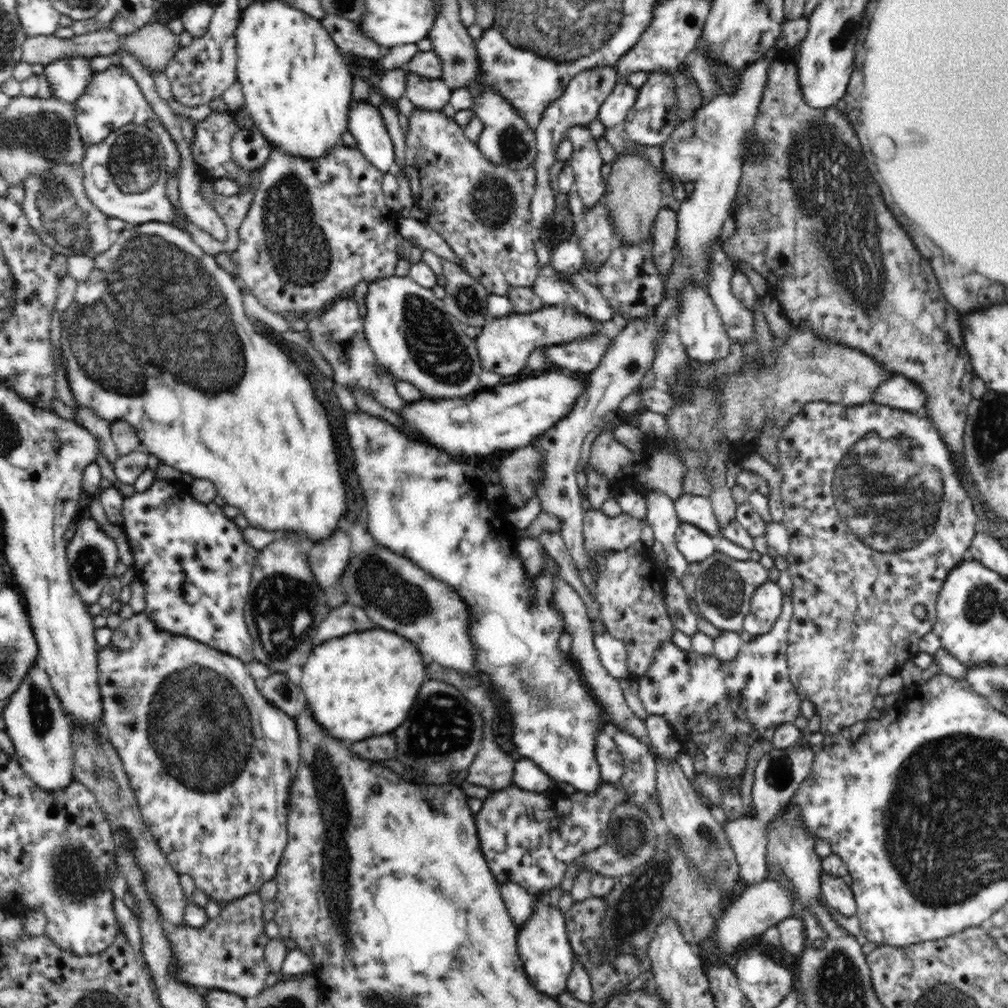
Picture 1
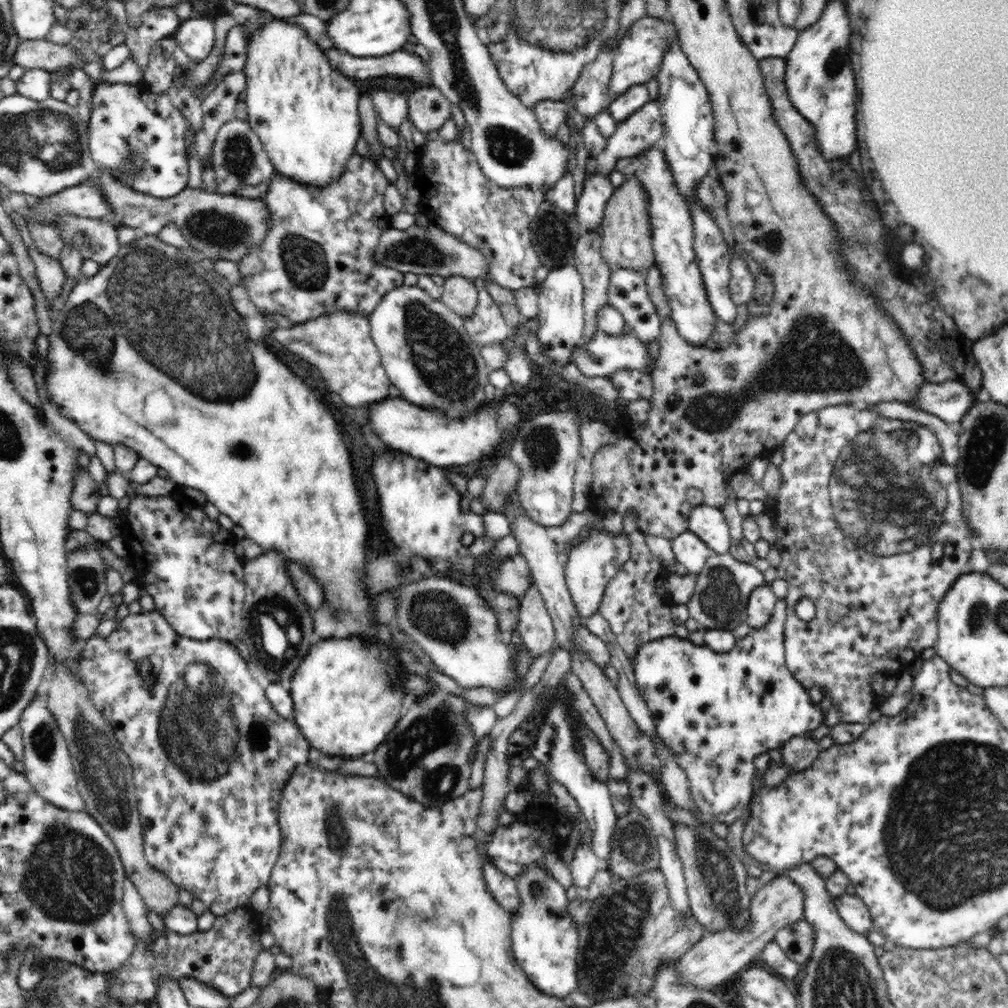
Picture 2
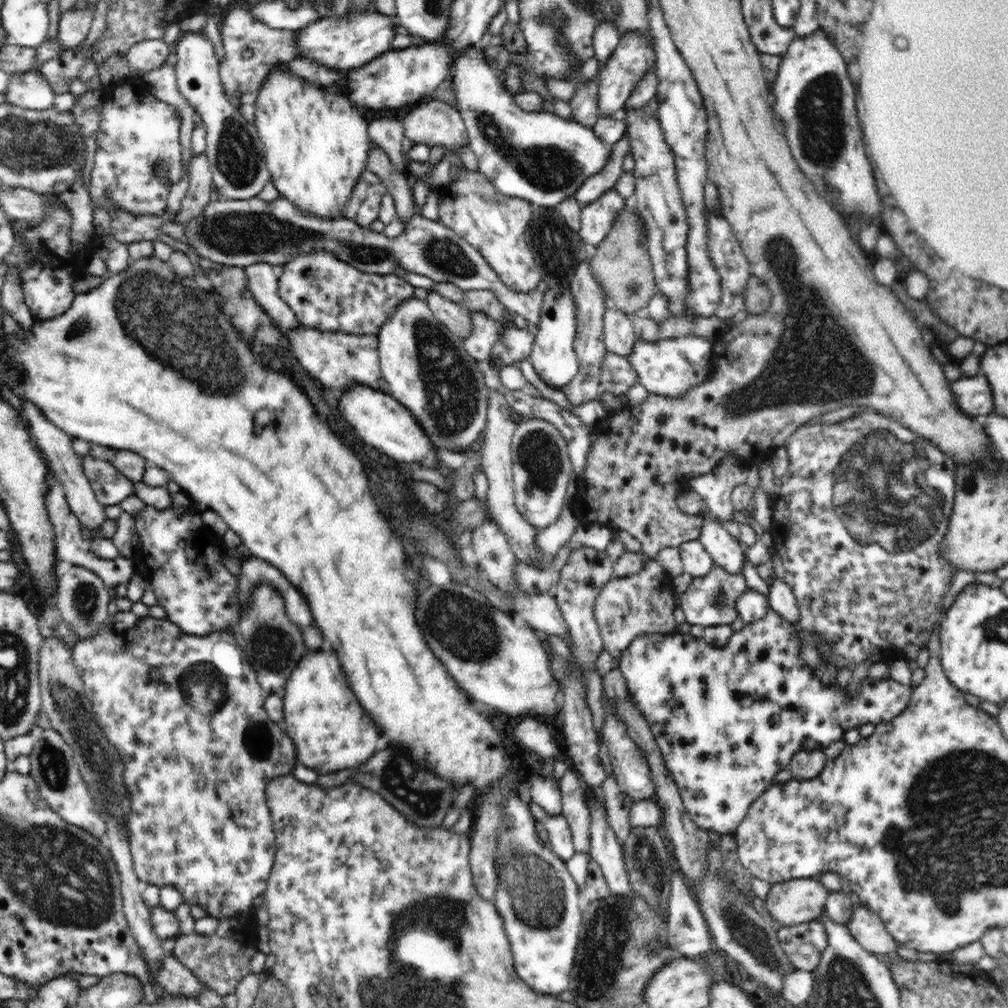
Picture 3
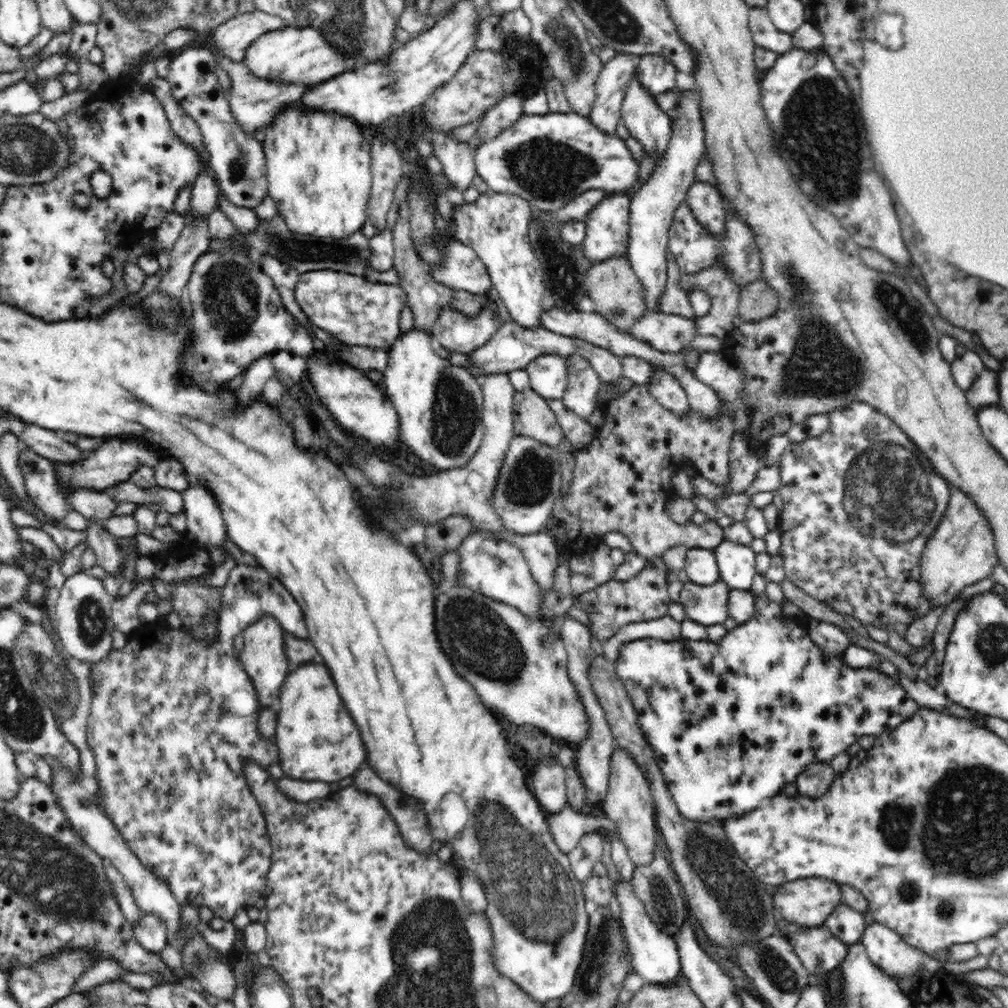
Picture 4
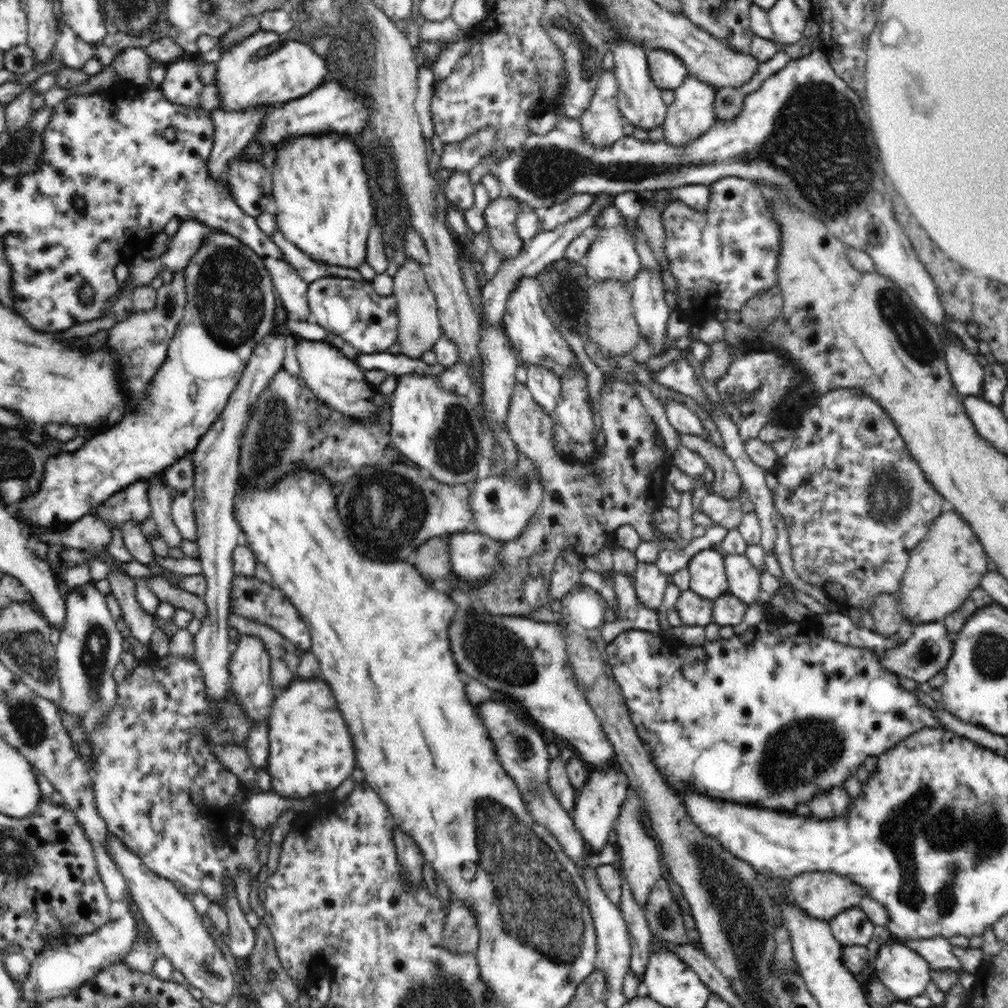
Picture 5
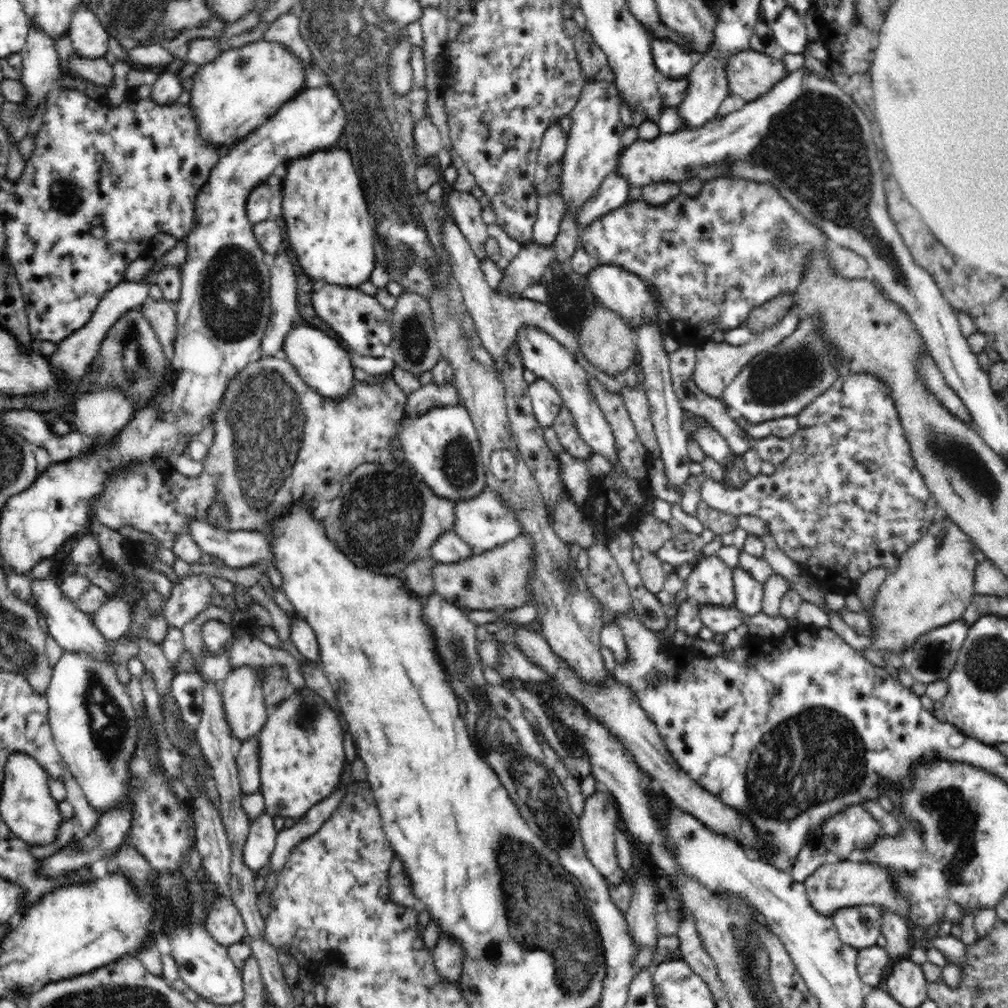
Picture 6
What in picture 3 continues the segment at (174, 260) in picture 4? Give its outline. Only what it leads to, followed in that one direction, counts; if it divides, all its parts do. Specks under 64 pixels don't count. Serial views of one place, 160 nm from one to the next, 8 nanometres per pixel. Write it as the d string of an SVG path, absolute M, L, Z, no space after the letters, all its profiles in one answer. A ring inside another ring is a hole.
M205 154L193 157L190 166L189 187L181 201L181 222L190 222L200 216L212 196L210 183L213 180Z

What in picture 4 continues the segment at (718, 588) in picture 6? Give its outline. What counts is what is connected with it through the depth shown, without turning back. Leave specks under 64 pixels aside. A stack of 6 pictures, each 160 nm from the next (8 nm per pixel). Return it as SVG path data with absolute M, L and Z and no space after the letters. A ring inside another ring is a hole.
M690 548L686 552L685 572L689 581L698 584L714 584L721 579L716 557L706 548Z

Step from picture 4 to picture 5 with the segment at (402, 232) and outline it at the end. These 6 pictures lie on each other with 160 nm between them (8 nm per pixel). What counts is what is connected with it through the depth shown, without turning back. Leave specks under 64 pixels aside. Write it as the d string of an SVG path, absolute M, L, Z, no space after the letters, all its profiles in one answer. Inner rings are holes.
M409 255L393 276L393 285L399 318L397 328L397 341L400 343L399 355L422 359L424 352L433 350L433 344L436 344L436 340L443 334L435 294L429 287L425 272L419 262L416 262Z

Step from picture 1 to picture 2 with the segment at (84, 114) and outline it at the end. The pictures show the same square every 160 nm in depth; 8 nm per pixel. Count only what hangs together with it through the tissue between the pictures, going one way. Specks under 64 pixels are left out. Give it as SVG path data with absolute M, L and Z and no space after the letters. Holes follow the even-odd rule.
M95 84L92 92L92 108L88 133L89 151L93 161L101 168L115 174L124 185L142 194L156 198L176 196L186 189L188 182L188 156L186 155L186 119L172 104L167 93L144 92L138 85ZM128 158L141 158L143 167L139 173L126 173Z

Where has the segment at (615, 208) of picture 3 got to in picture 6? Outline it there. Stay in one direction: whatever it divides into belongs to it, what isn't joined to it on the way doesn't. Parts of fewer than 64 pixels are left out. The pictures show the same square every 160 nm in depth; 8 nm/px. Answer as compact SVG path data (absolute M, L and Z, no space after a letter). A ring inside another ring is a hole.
M600 264L588 272L587 279L595 300L612 312L619 314L626 324L634 328L634 332L646 322L659 320L656 302L649 288L639 276L613 264Z

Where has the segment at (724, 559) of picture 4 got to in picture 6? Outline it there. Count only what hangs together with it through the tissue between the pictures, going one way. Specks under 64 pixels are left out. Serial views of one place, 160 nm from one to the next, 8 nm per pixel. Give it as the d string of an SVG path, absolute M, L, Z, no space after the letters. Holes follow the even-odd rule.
M733 568L735 606L748 617L758 614L763 607L763 583L754 579L748 571Z

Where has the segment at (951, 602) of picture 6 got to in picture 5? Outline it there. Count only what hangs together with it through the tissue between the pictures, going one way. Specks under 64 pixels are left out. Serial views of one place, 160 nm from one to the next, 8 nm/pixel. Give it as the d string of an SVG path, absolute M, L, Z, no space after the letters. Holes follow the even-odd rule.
M953 509L936 518L909 557L895 600L899 612L912 622L912 626L942 621L956 612L988 573L989 556L982 543L970 525Z

